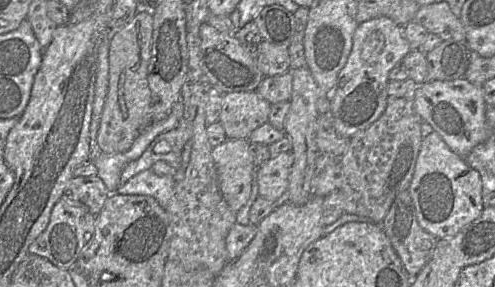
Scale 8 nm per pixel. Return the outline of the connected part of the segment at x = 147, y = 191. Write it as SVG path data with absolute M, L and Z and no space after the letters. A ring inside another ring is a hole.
M151 169L144 170L128 179L124 184L118 187L116 193L123 195L147 195L153 197L160 206L167 207L172 196L176 180L173 175L157 175Z

